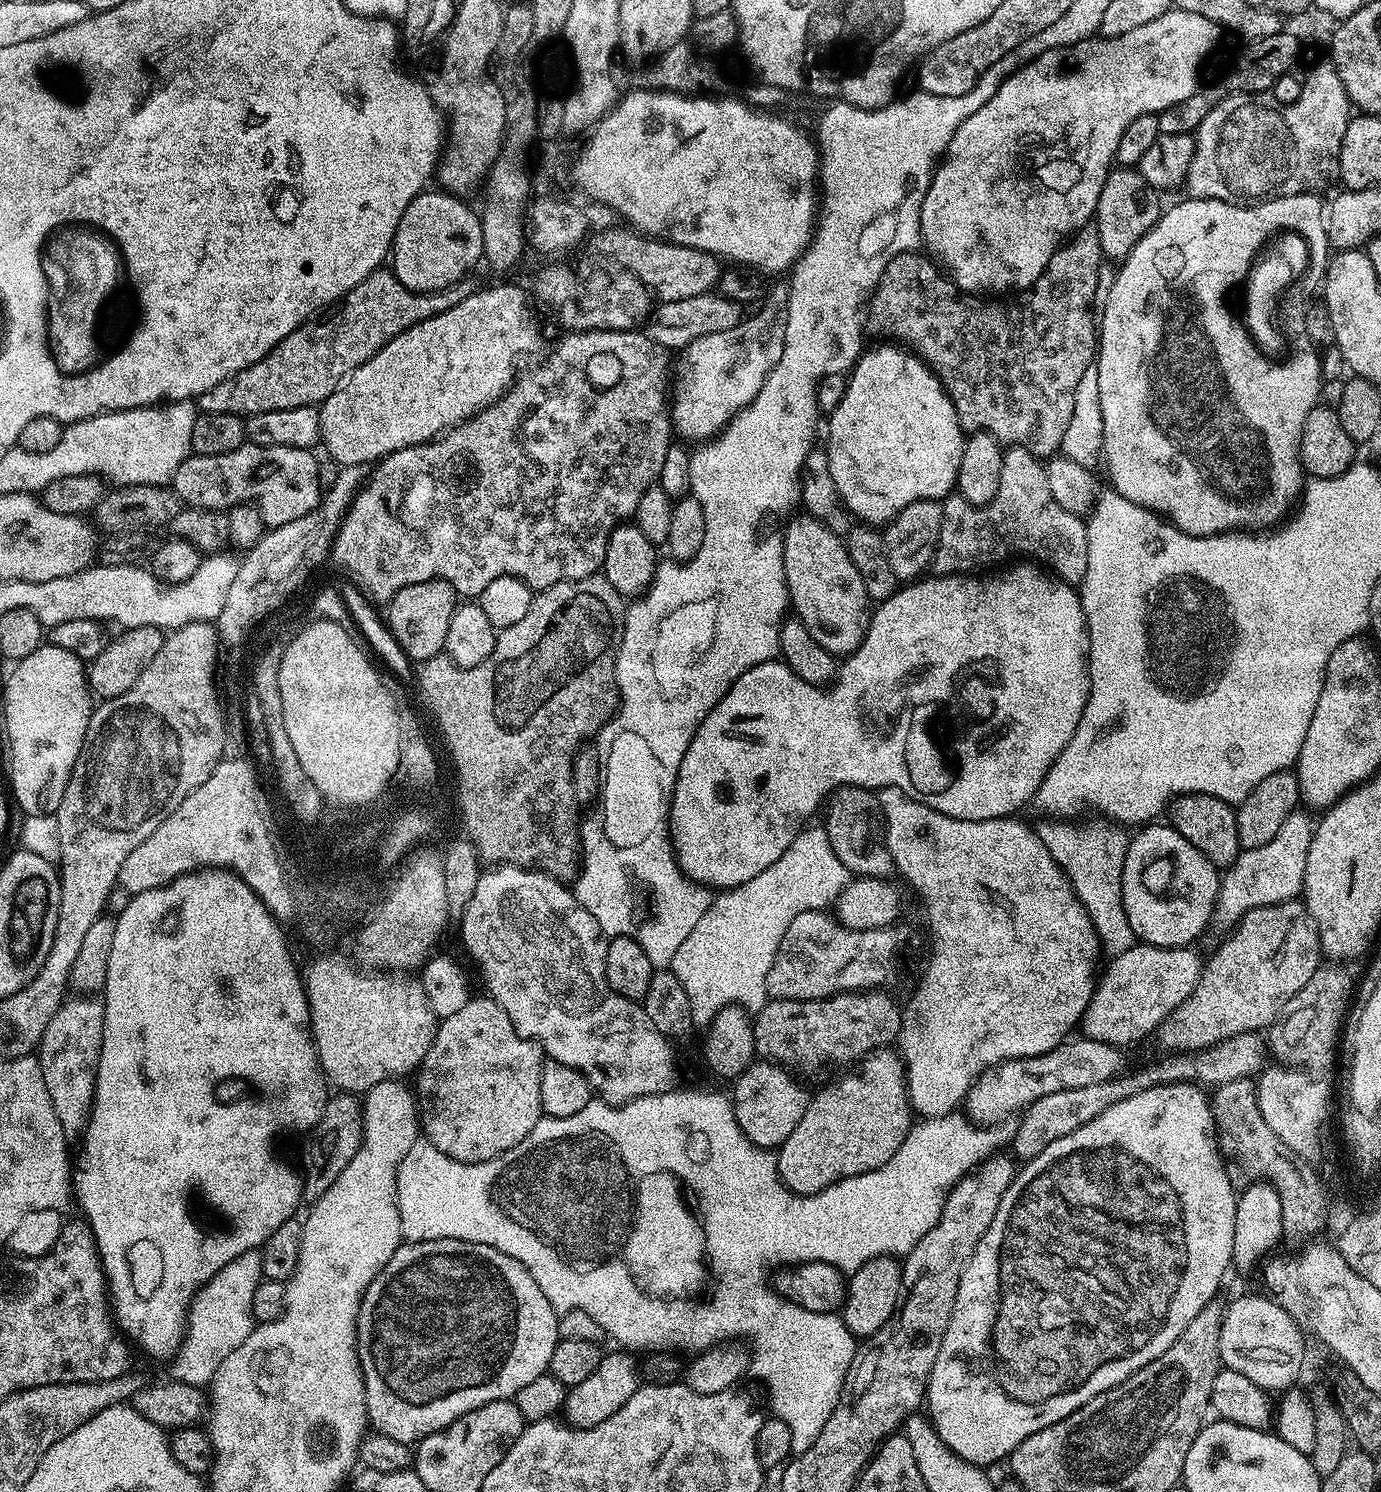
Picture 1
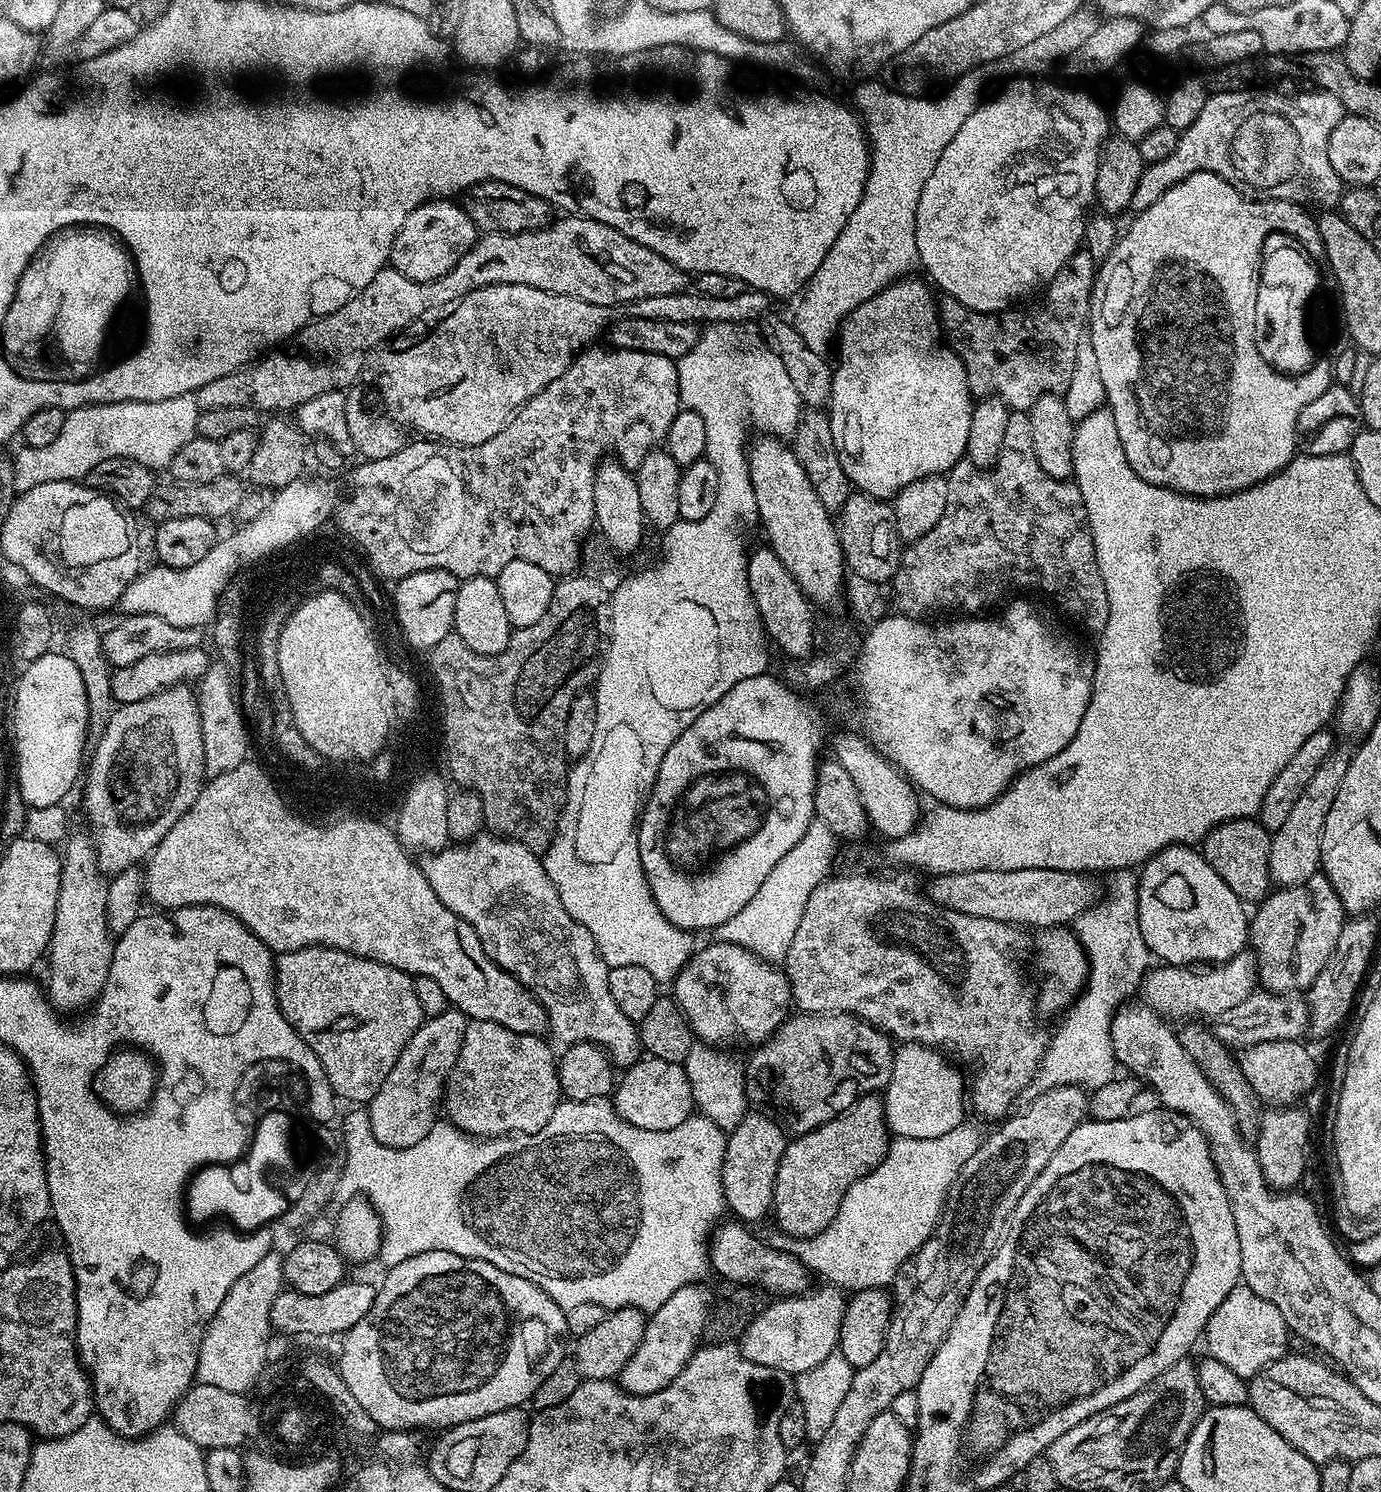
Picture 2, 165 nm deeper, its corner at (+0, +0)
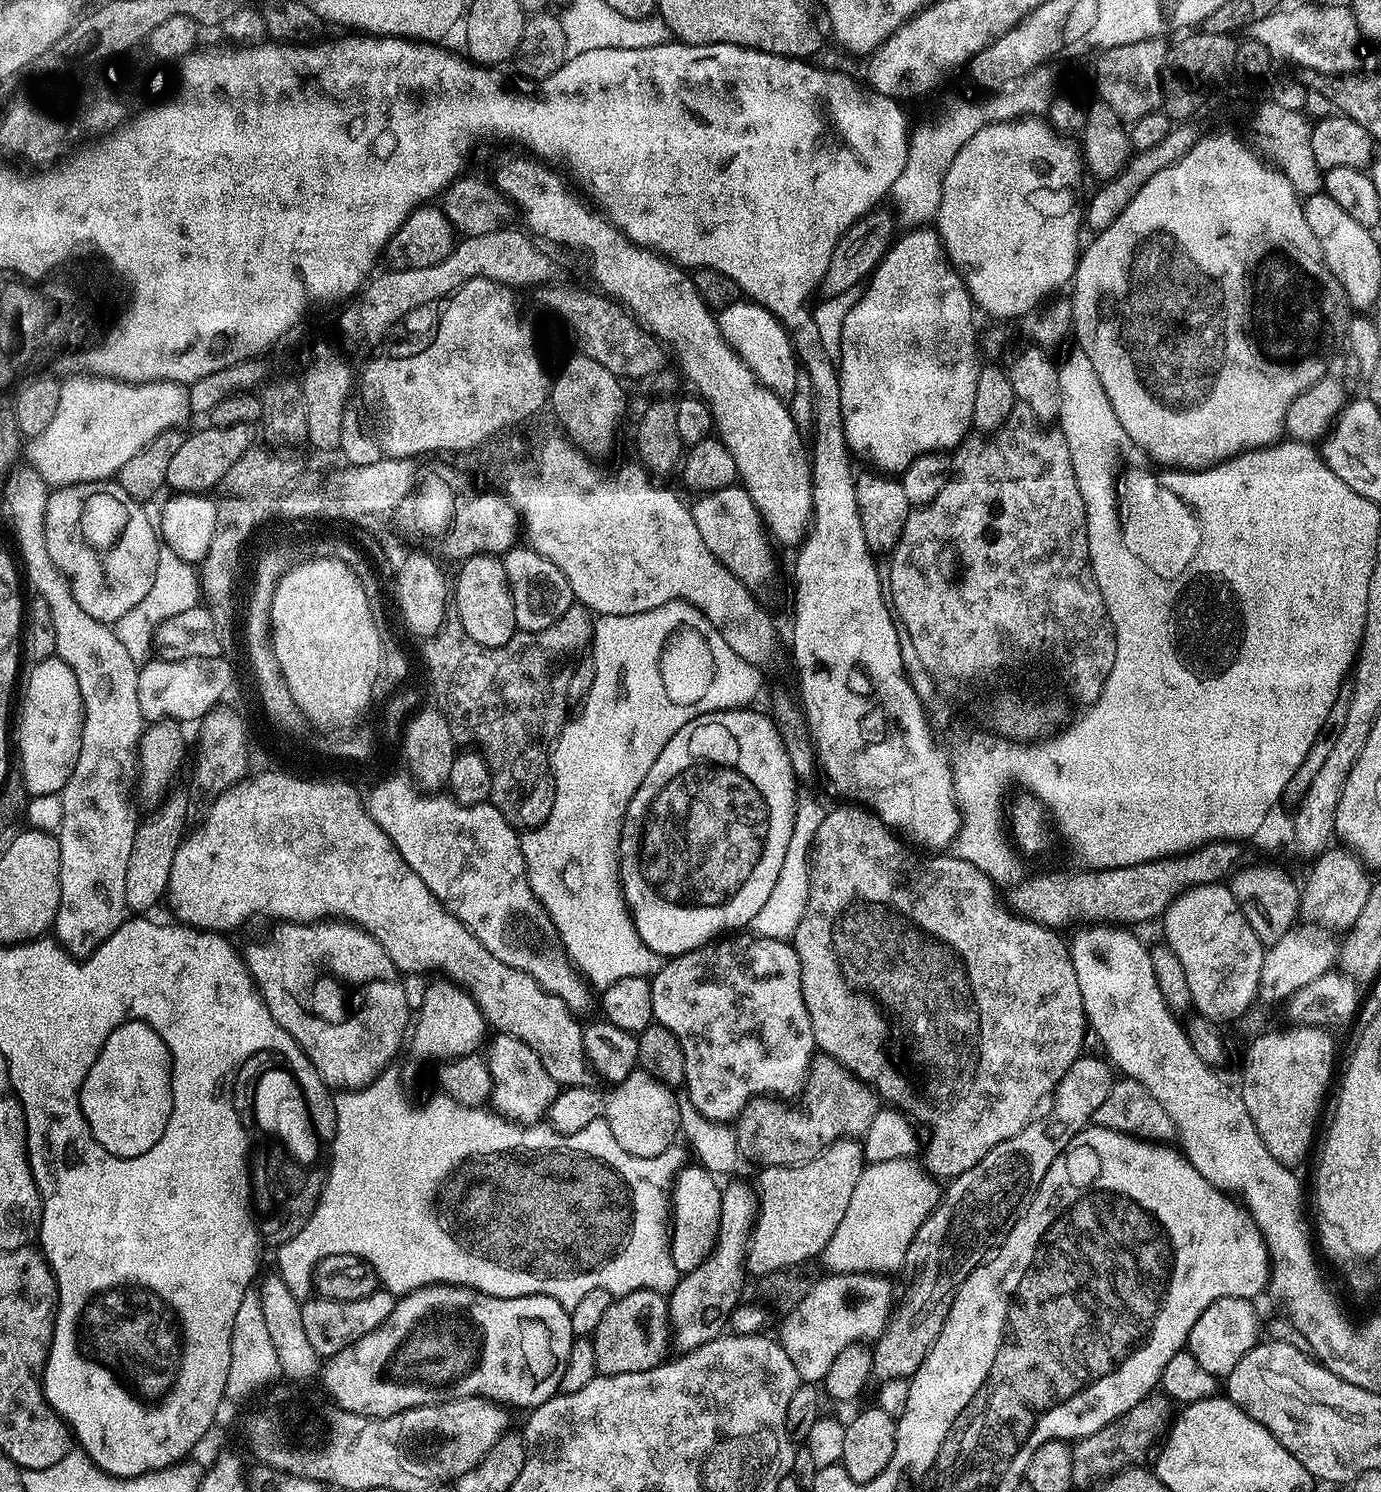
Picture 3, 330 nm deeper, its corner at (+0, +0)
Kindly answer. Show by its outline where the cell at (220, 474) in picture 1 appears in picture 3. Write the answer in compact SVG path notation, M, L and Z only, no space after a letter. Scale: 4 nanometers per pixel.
M239 424L229 428L205 426L201 432L185 435L182 447L174 453L174 459L166 470L166 485L180 494L204 494L215 484L219 485L224 476L242 458L246 449L253 447L251 424Z

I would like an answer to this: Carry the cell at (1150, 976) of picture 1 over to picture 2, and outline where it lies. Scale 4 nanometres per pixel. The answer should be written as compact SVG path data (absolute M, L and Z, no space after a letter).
M1244 958L1227 961L1223 964L1213 964L1211 966L1185 966L1182 964L1157 965L1156 969L1148 973L1143 984L1143 1003L1159 1017L1172 1020L1183 1021L1185 1018L1196 1018L1199 1012L1205 1012L1209 1018L1218 1017L1224 1010L1233 1009L1240 1002L1245 1002L1249 995L1254 992L1258 984L1258 969L1255 961L1244 961Z

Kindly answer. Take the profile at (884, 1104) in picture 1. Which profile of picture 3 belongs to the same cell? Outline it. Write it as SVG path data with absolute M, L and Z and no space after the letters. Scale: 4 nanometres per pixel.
M849 1138L834 1142L822 1154L797 1167L759 1169L755 1173L756 1180L754 1179L758 1211L756 1224L752 1227L752 1236L748 1240L747 1271L753 1277L759 1278L795 1264L815 1261L816 1255L819 1252L821 1255L827 1249L830 1238L834 1238L834 1230L838 1230L838 1222L842 1222L842 1217L846 1215L846 1206L850 1206L854 1186L858 1186L858 1178L862 1178L865 1167L861 1141Z

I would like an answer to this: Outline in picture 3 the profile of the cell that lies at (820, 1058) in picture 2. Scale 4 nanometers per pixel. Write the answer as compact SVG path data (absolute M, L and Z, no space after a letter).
M823 1054L812 1061L808 1073L808 1083L799 1097L797 1108L783 1108L783 1103L770 1098L757 1098L744 1108L740 1119L735 1121L734 1131L737 1138L737 1150L744 1162L756 1164L761 1168L794 1168L810 1162L818 1154L822 1154L831 1144L839 1140L860 1138L866 1130L870 1130L870 1122L874 1122L882 1104L875 1092L867 1084L861 1083L852 1072L847 1072L836 1060Z

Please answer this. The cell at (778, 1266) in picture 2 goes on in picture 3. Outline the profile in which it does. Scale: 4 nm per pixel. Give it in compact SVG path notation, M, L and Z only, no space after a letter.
M696 1162L681 1168L671 1181L668 1249L677 1273L683 1274L702 1266L702 1262L716 1245L722 1191L721 1185L719 1183L716 1185L716 1182L717 1177Z

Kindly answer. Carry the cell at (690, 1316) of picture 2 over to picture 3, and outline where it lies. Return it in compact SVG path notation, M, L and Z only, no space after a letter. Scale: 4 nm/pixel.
M751 1183L748 1184L724 1184L720 1194L720 1217L718 1218L718 1234L716 1245L710 1250L710 1254L694 1270L683 1273L682 1278L677 1279L675 1288L668 1296L668 1309L672 1314L674 1327L674 1344L680 1350L691 1350L718 1338L726 1328L726 1321L731 1317L736 1305L741 1303L743 1292L746 1292L746 1257L748 1254L748 1240L752 1236L752 1227L756 1224L758 1201L756 1192Z

